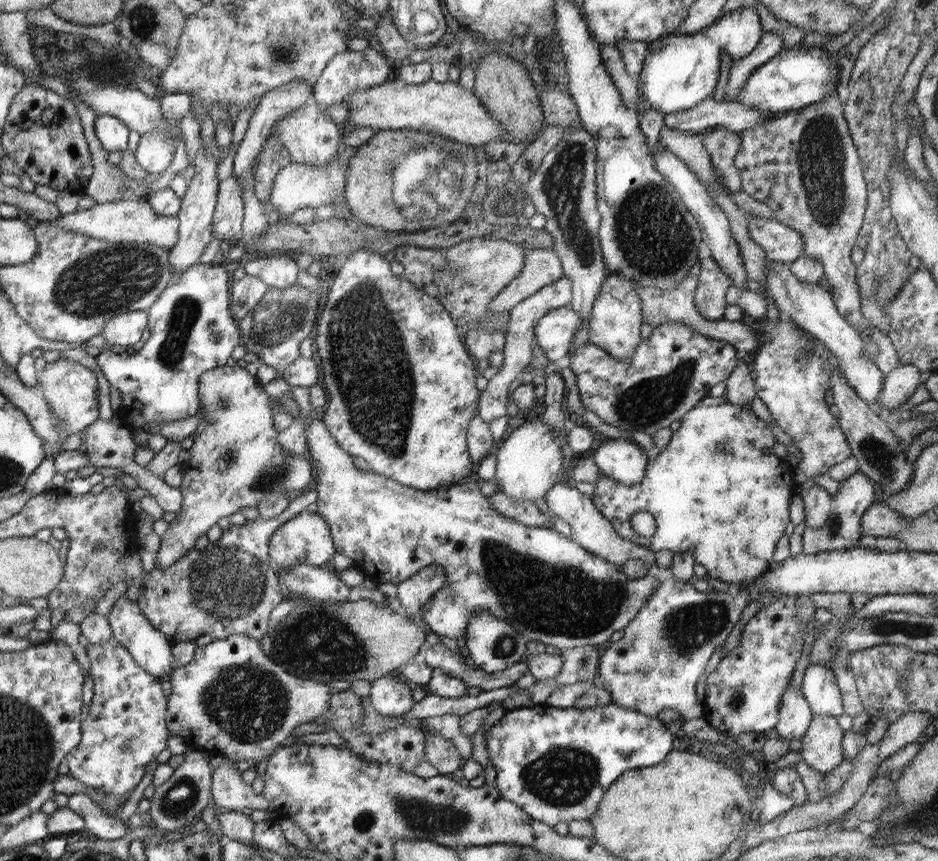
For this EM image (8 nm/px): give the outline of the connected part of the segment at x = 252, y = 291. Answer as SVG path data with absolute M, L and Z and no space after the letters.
M250 275L234 281L232 284L233 314L239 319L244 318L262 300L269 286Z

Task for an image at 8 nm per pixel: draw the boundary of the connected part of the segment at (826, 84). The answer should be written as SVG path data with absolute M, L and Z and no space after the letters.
M796 46L783 49L770 62L750 73L735 100L764 115L795 112L826 98L839 84L838 71L838 67L832 64L828 51L823 48Z

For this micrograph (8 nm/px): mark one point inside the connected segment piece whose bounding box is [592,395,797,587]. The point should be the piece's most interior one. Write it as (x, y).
(717, 490)

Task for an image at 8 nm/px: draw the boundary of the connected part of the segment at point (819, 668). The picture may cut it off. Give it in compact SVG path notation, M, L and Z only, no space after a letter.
M822 662L808 665L804 672L801 693L814 715L839 717L845 712L835 674Z

